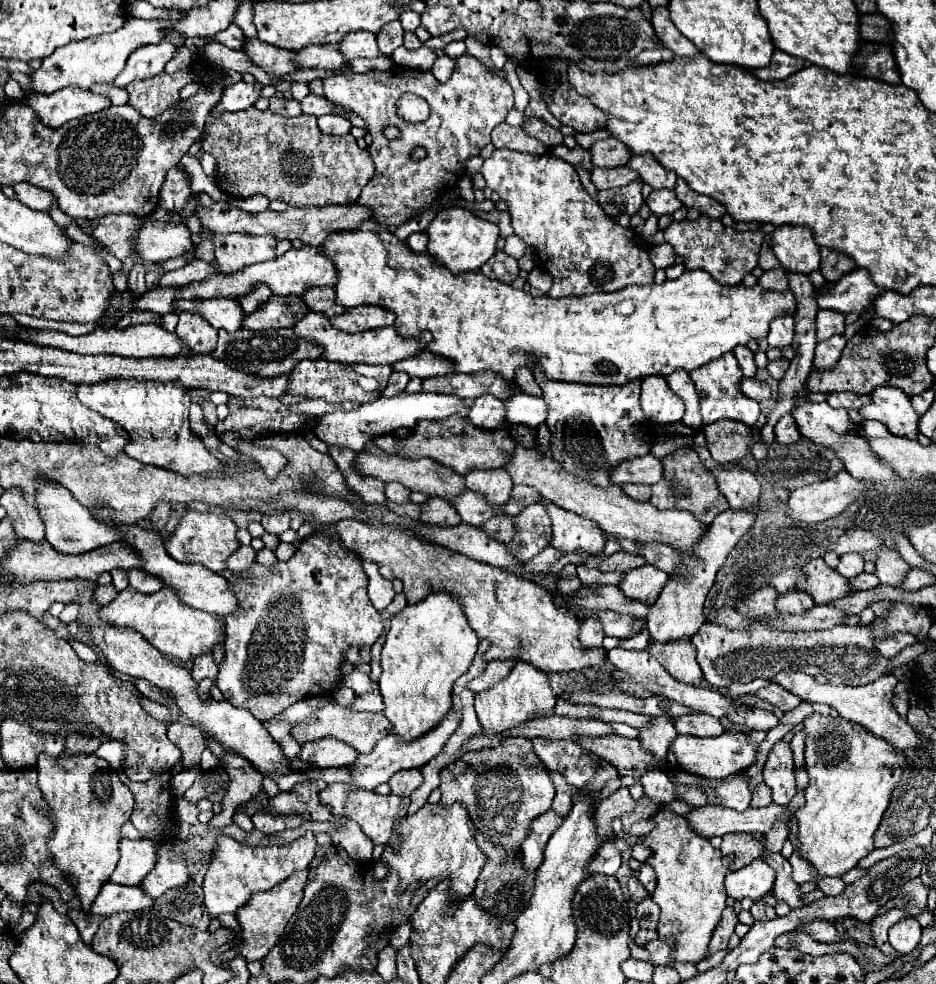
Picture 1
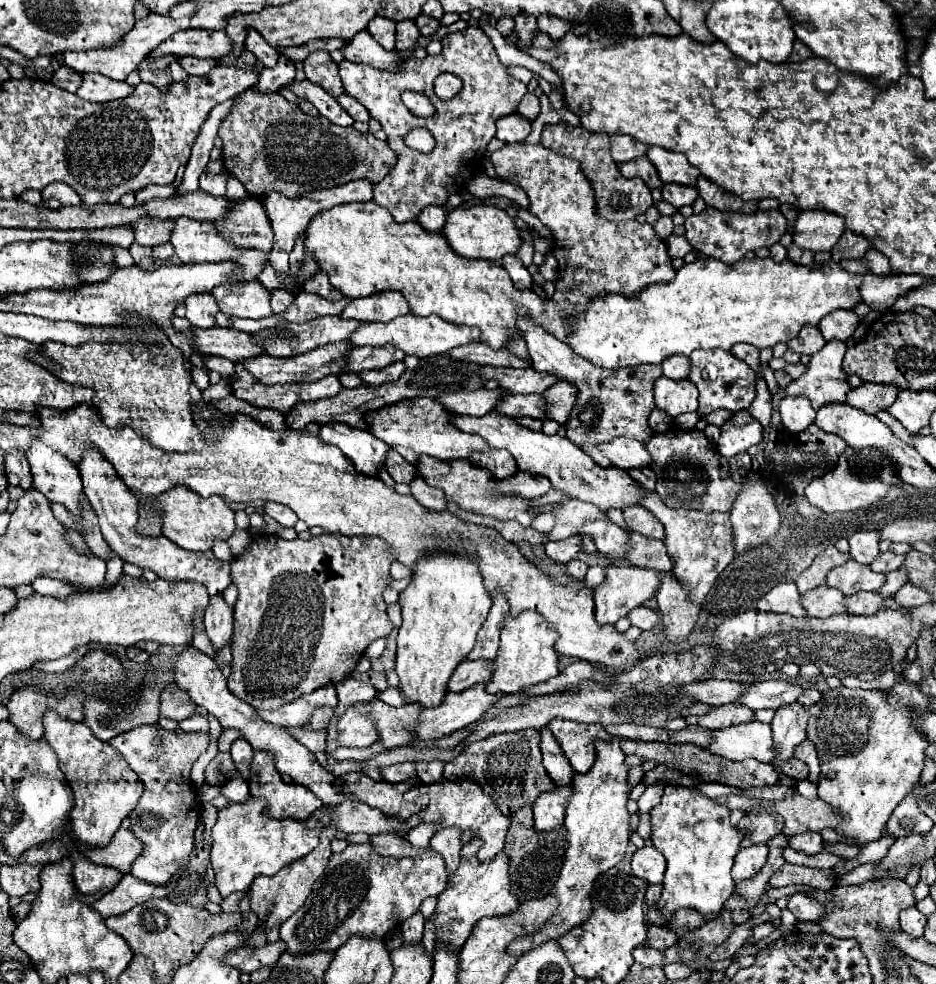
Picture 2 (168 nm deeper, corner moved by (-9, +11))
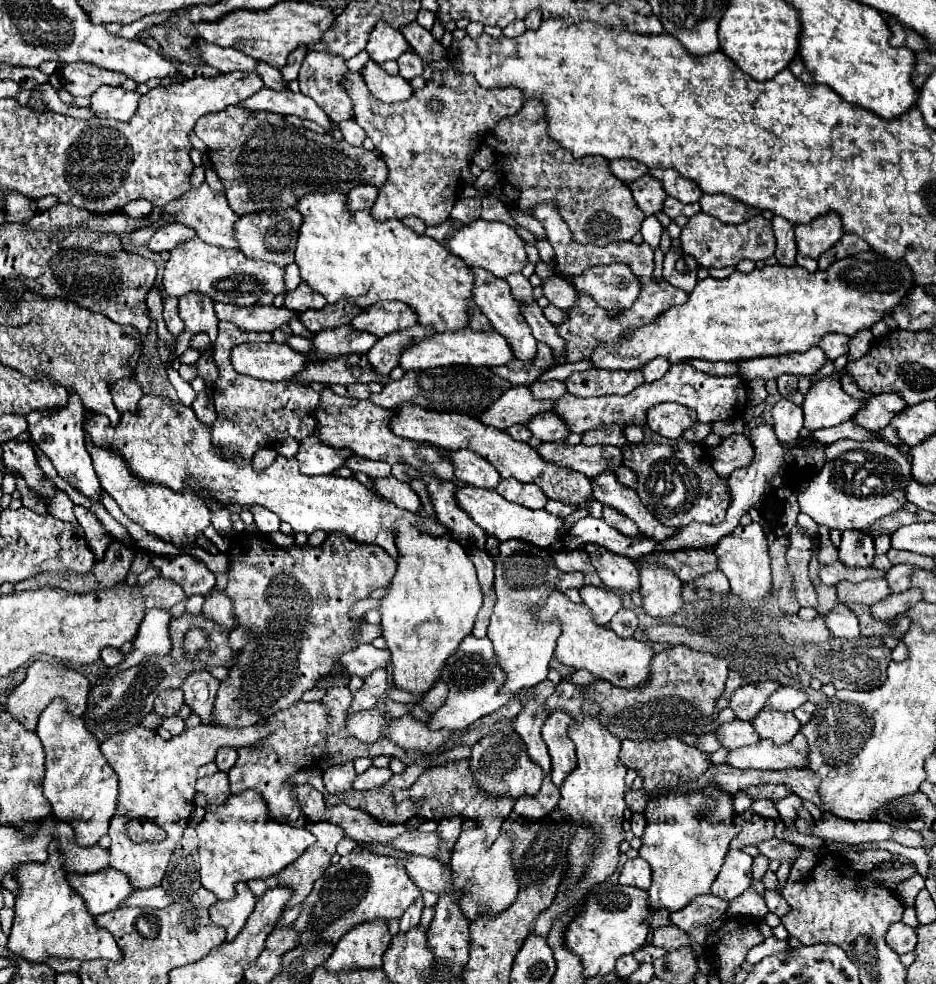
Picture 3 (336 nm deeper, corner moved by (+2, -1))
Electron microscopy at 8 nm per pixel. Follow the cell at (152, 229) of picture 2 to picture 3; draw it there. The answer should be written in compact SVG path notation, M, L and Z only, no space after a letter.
M170 223L170 225L166 225L166 227L162 227L160 231L154 233L154 237L150 239L150 251L154 251L154 253L172 251L180 243L190 241L194 237L196 237L194 229L184 227L182 223Z

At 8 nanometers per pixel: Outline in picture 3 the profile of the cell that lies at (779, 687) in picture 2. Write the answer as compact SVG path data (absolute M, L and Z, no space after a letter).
M780 687L780 691L776 691L776 695L772 695L772 699L768 699L766 707L778 709L778 711L794 711L800 705L804 705L808 701L806 693L796 689L796 687Z

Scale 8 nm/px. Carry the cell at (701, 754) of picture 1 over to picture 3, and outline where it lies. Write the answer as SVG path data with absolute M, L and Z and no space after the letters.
M764 739L752 747L728 753L728 765L738 769L794 769L808 767L808 753L794 749L790 743L774 745Z

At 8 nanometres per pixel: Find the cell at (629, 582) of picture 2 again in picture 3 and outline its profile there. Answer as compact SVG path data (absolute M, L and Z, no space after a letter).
M586 585L580 589L580 597L592 609L598 625L606 625L612 619L612 615L618 609L622 609L622 599L614 591L608 591L602 587Z

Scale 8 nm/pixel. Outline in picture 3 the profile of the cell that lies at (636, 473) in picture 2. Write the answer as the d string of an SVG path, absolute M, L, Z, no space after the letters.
M618 467L616 469L616 477L618 477L618 481L622 483L622 485L626 485L626 487L636 487L636 473L632 471L632 469L628 469L628 467Z

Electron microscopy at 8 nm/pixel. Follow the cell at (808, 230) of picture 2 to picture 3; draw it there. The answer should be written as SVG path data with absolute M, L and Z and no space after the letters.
M828 211L826 215L816 217L814 223L796 225L794 231L796 231L798 251L812 259L818 259L820 253L828 251L844 235L842 219L836 211Z

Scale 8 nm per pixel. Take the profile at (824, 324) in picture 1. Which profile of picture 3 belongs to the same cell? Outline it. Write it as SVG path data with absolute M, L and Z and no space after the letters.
M826 335L818 347L828 355L828 359L834 361L840 355L848 353L848 341L850 339L844 339L844 335Z

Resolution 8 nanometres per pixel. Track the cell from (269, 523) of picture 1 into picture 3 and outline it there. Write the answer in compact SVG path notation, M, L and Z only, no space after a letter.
M260 505L252 507L250 511L254 515L254 523L256 523L256 527L258 527L260 533L270 535L270 533L276 533L278 531L280 519L276 519L276 513L272 513L272 511L268 511L266 507L260 507Z

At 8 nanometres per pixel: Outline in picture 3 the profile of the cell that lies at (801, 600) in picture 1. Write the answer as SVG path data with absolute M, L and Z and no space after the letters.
M836 605L830 615L826 615L828 629L832 631L834 637L846 637L846 639L856 639L860 637L860 623L858 617L846 609L844 605Z

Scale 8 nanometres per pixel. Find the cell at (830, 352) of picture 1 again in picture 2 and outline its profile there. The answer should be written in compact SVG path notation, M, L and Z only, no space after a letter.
M827 341L825 347L811 357L807 371L785 387L785 395L807 397L813 409L819 409L823 403L845 403L845 395L851 389L841 369L845 349L845 341Z

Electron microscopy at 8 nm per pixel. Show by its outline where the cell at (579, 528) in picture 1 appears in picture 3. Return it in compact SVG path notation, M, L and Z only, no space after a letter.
M586 545L586 553L590 555L590 561L596 567L596 573L600 575L602 583L608 589L618 589L628 595L640 589L638 567L632 559L624 559L622 555L608 553L604 547L598 547L598 545Z

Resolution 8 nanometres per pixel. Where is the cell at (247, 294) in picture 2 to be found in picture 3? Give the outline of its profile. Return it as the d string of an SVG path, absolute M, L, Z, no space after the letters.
M214 303L218 319L228 319L248 331L274 331L282 325L288 325L292 317L298 317L296 311L274 305L254 305L254 307L232 307L226 303Z

